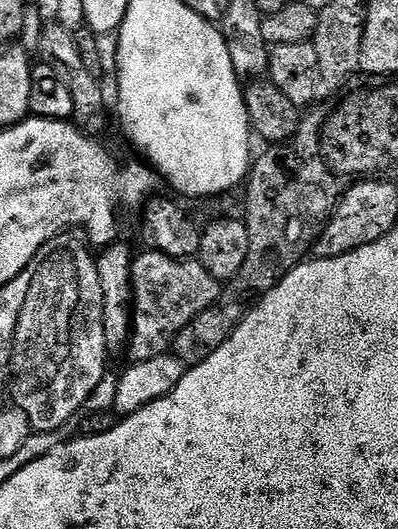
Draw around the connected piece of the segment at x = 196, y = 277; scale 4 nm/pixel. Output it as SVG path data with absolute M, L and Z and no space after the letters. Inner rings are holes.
M144 249L132 260L132 334L126 355L132 363L169 354L178 333L198 313L216 304L222 283L195 258L171 259L160 251Z

